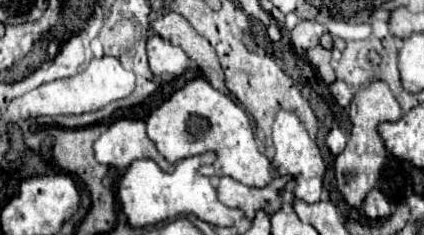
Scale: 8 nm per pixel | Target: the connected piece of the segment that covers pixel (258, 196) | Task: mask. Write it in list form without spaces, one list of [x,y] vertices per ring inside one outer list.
[[[291,176],[279,177],[273,179],[269,185],[265,185],[263,189],[257,189],[247,187],[231,177],[221,177],[217,193],[221,203],[225,203],[227,207],[243,209],[247,219],[253,219],[260,209],[267,211],[269,215],[280,209],[282,202],[280,193],[291,179]]]

